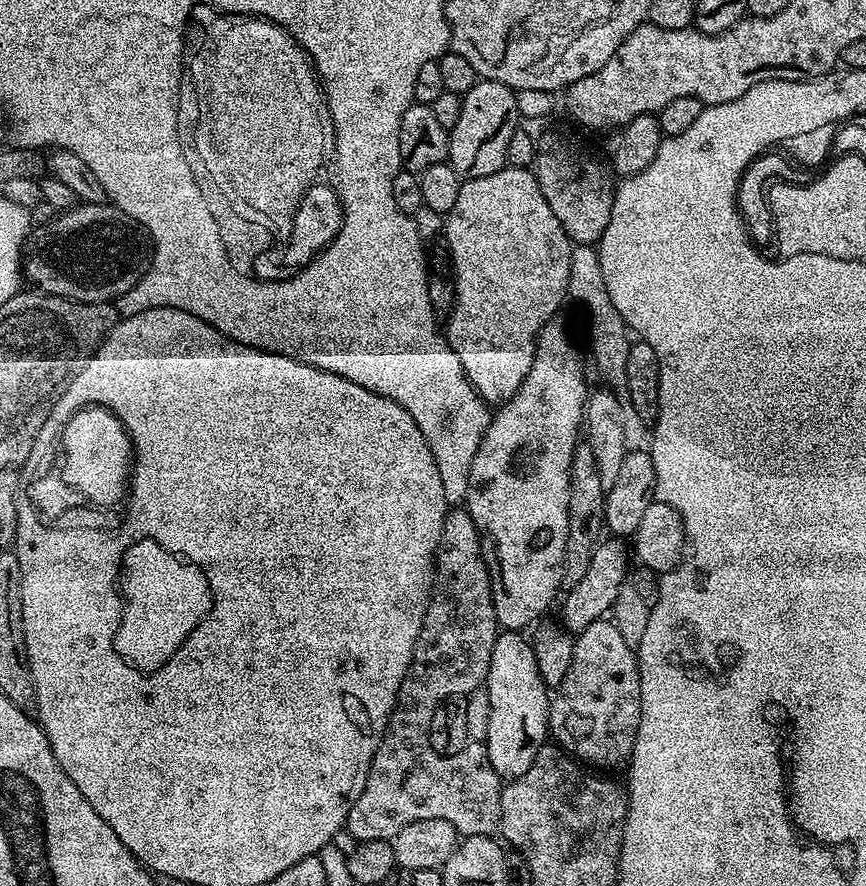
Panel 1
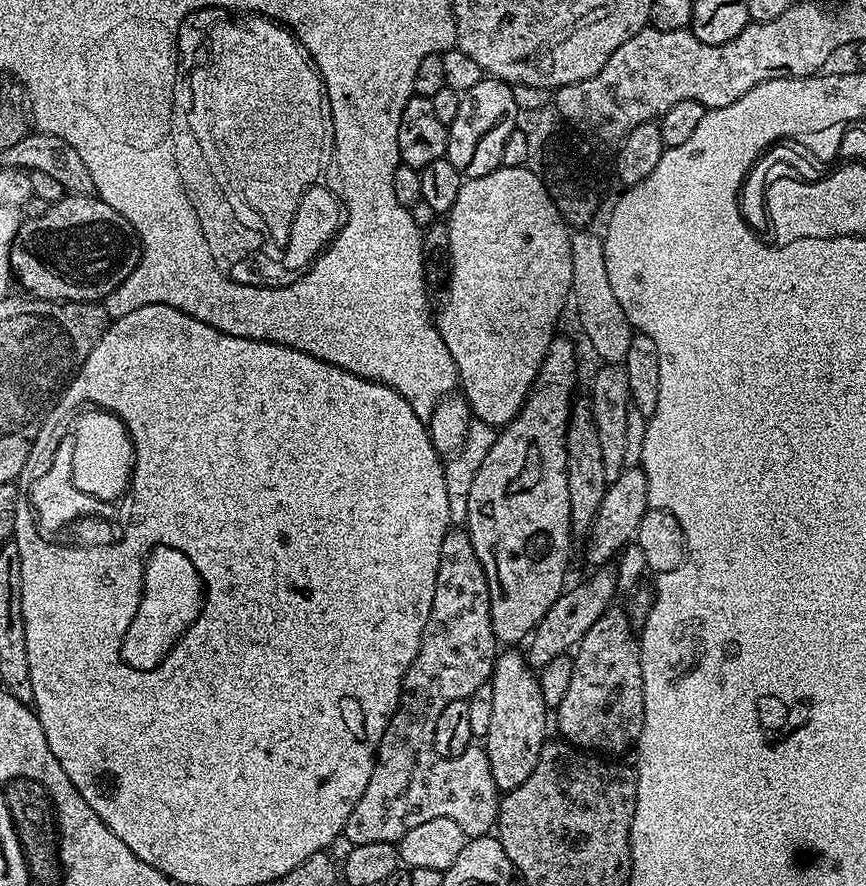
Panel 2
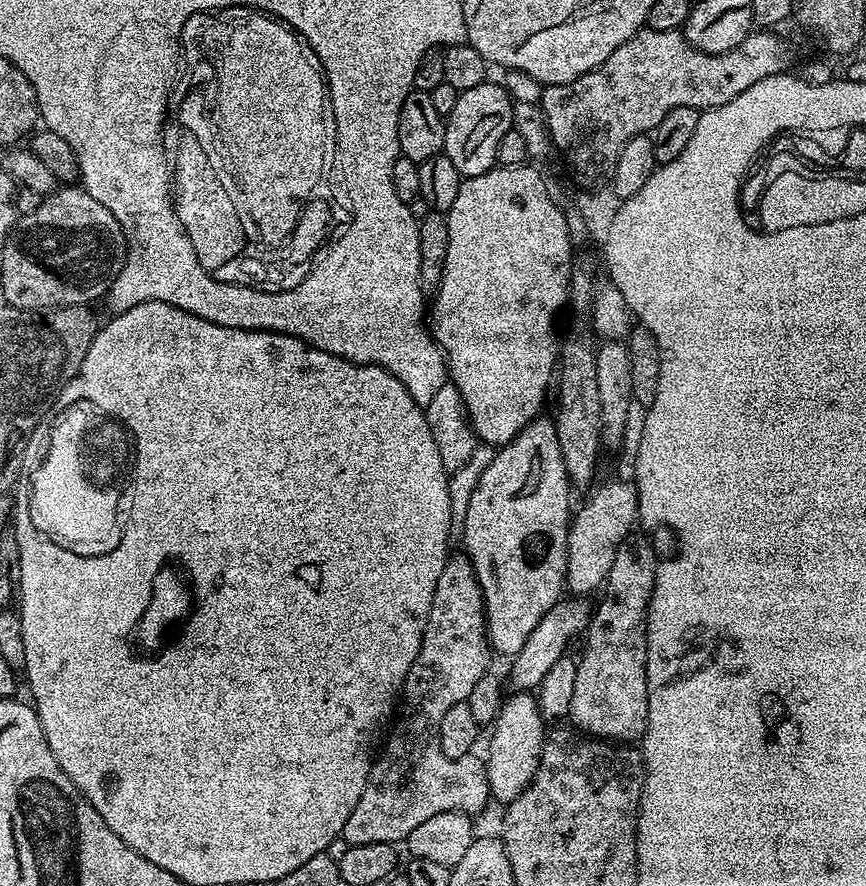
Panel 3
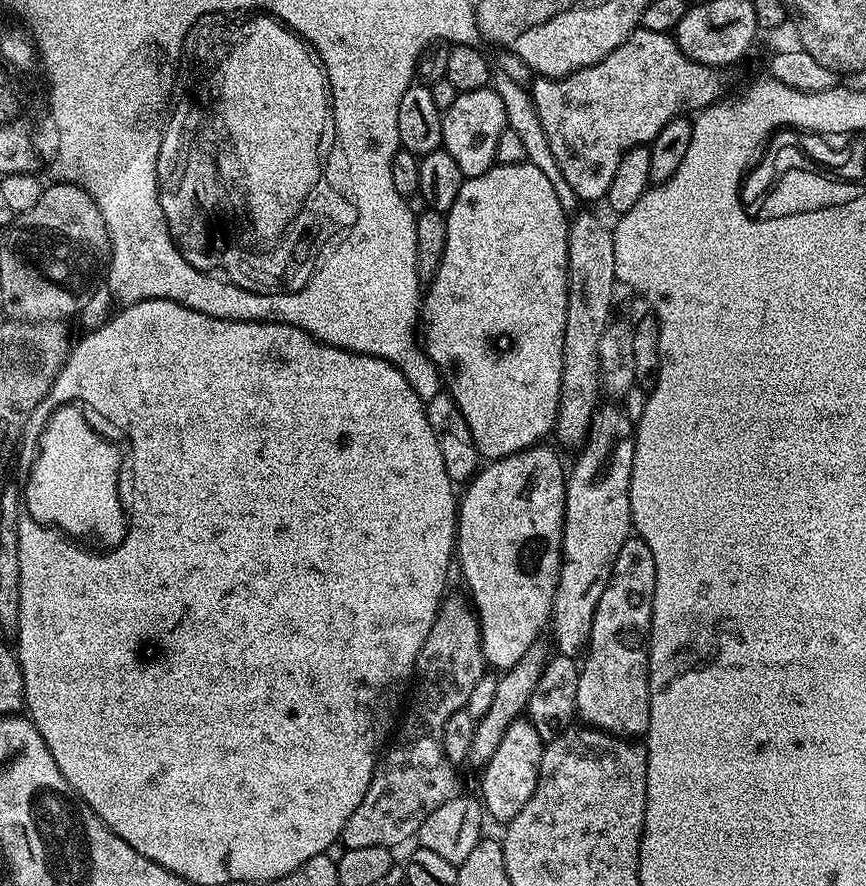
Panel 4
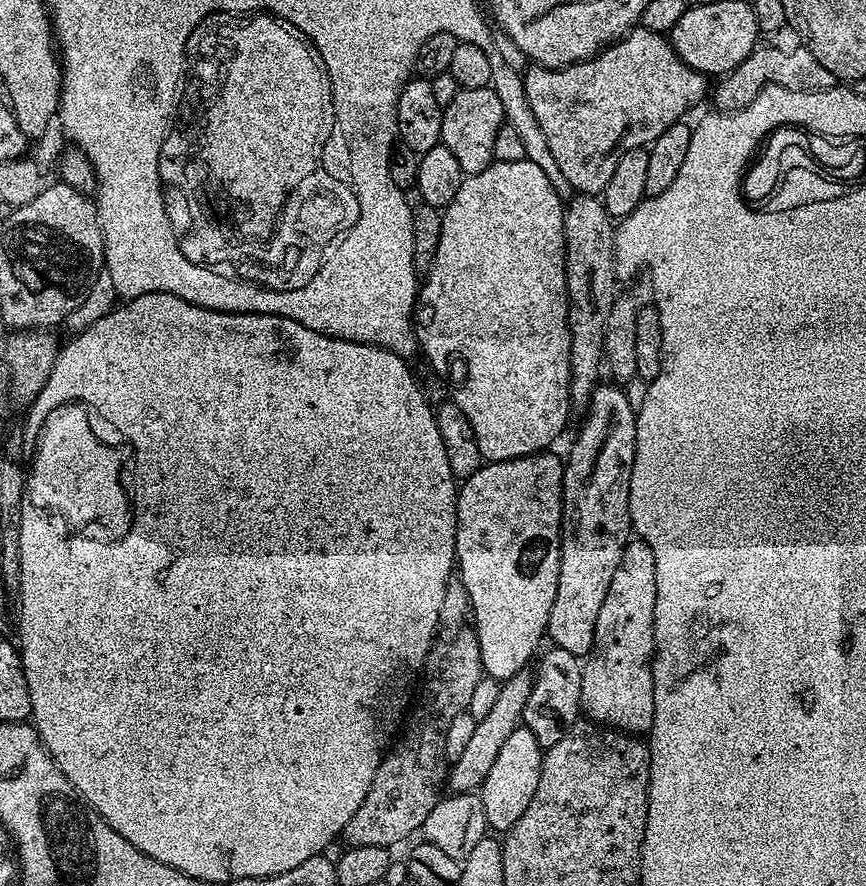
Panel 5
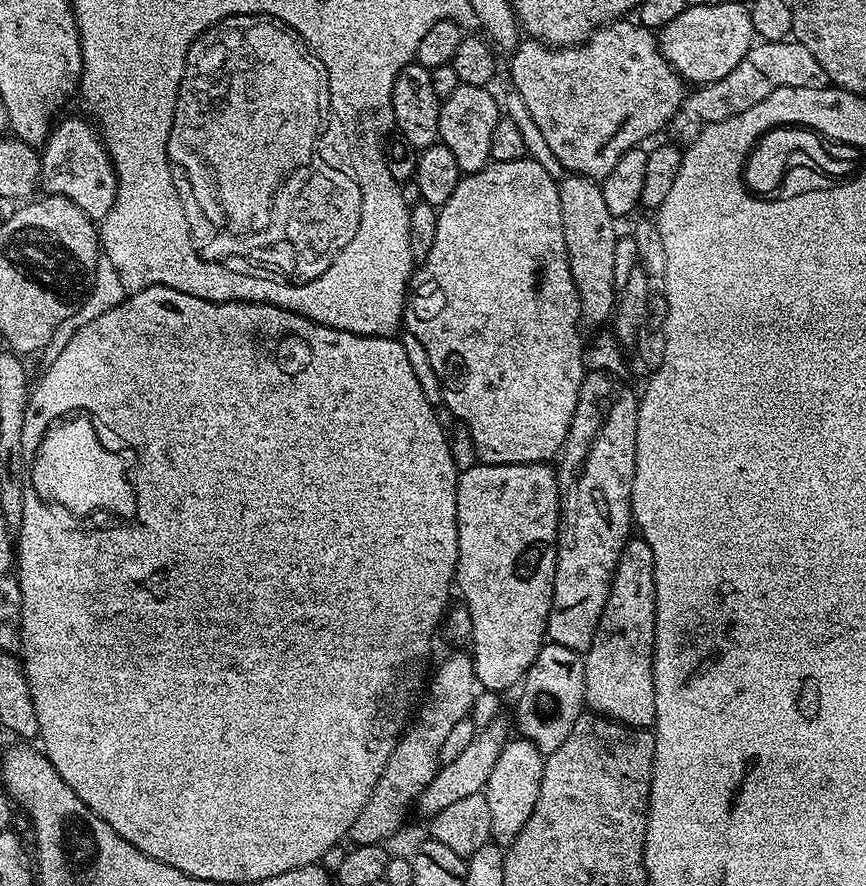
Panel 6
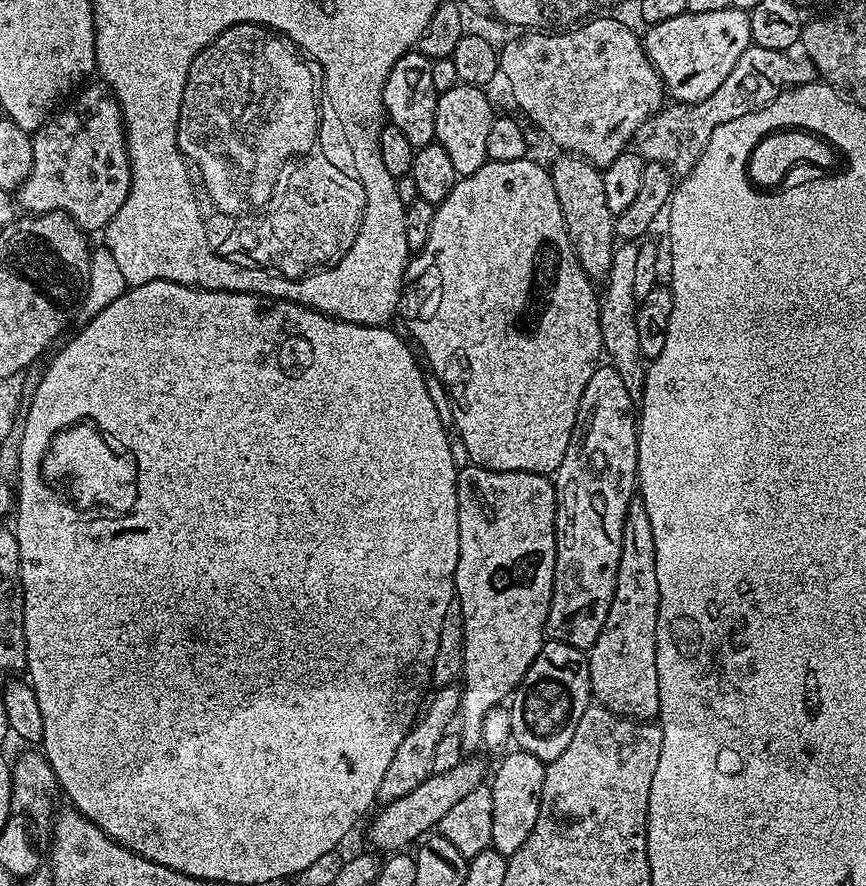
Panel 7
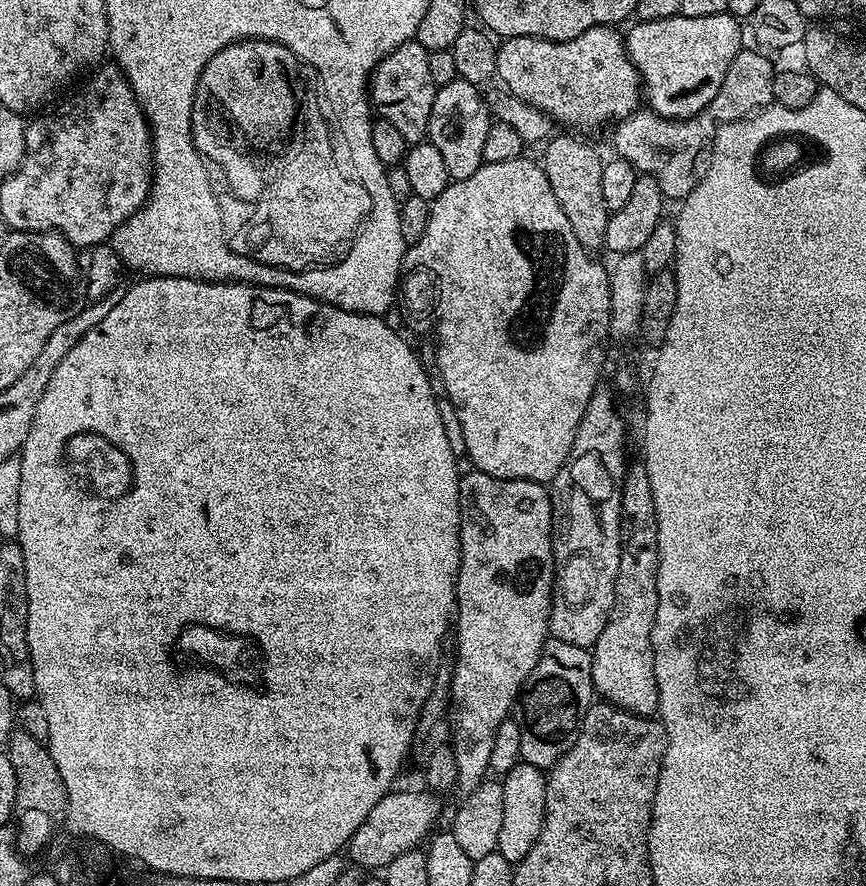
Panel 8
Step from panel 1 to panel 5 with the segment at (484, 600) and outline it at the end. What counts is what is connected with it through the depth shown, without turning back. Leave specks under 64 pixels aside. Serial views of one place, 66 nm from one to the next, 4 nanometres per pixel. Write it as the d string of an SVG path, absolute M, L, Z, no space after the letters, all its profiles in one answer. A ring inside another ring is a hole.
M471 627L454 633L449 640L440 638L433 643L427 658L424 660L422 683L419 685L419 688L421 687L420 697L417 700L415 697L414 703L407 713L402 735L384 753L384 759L376 768L374 782L370 782L370 790L366 794L362 806L358 806L354 818L350 818L350 822L346 822L342 840L347 847L382 846L391 849L392 844L402 843L411 832L419 833L423 829L426 814L430 814L430 810L434 810L434 806L440 801L446 788L450 764L444 754L444 735L450 722L454 722L454 718L458 714L468 710L468 703L474 694L474 686L478 686L478 682L484 675L486 673L482 666L482 654L478 646L478 638Z

